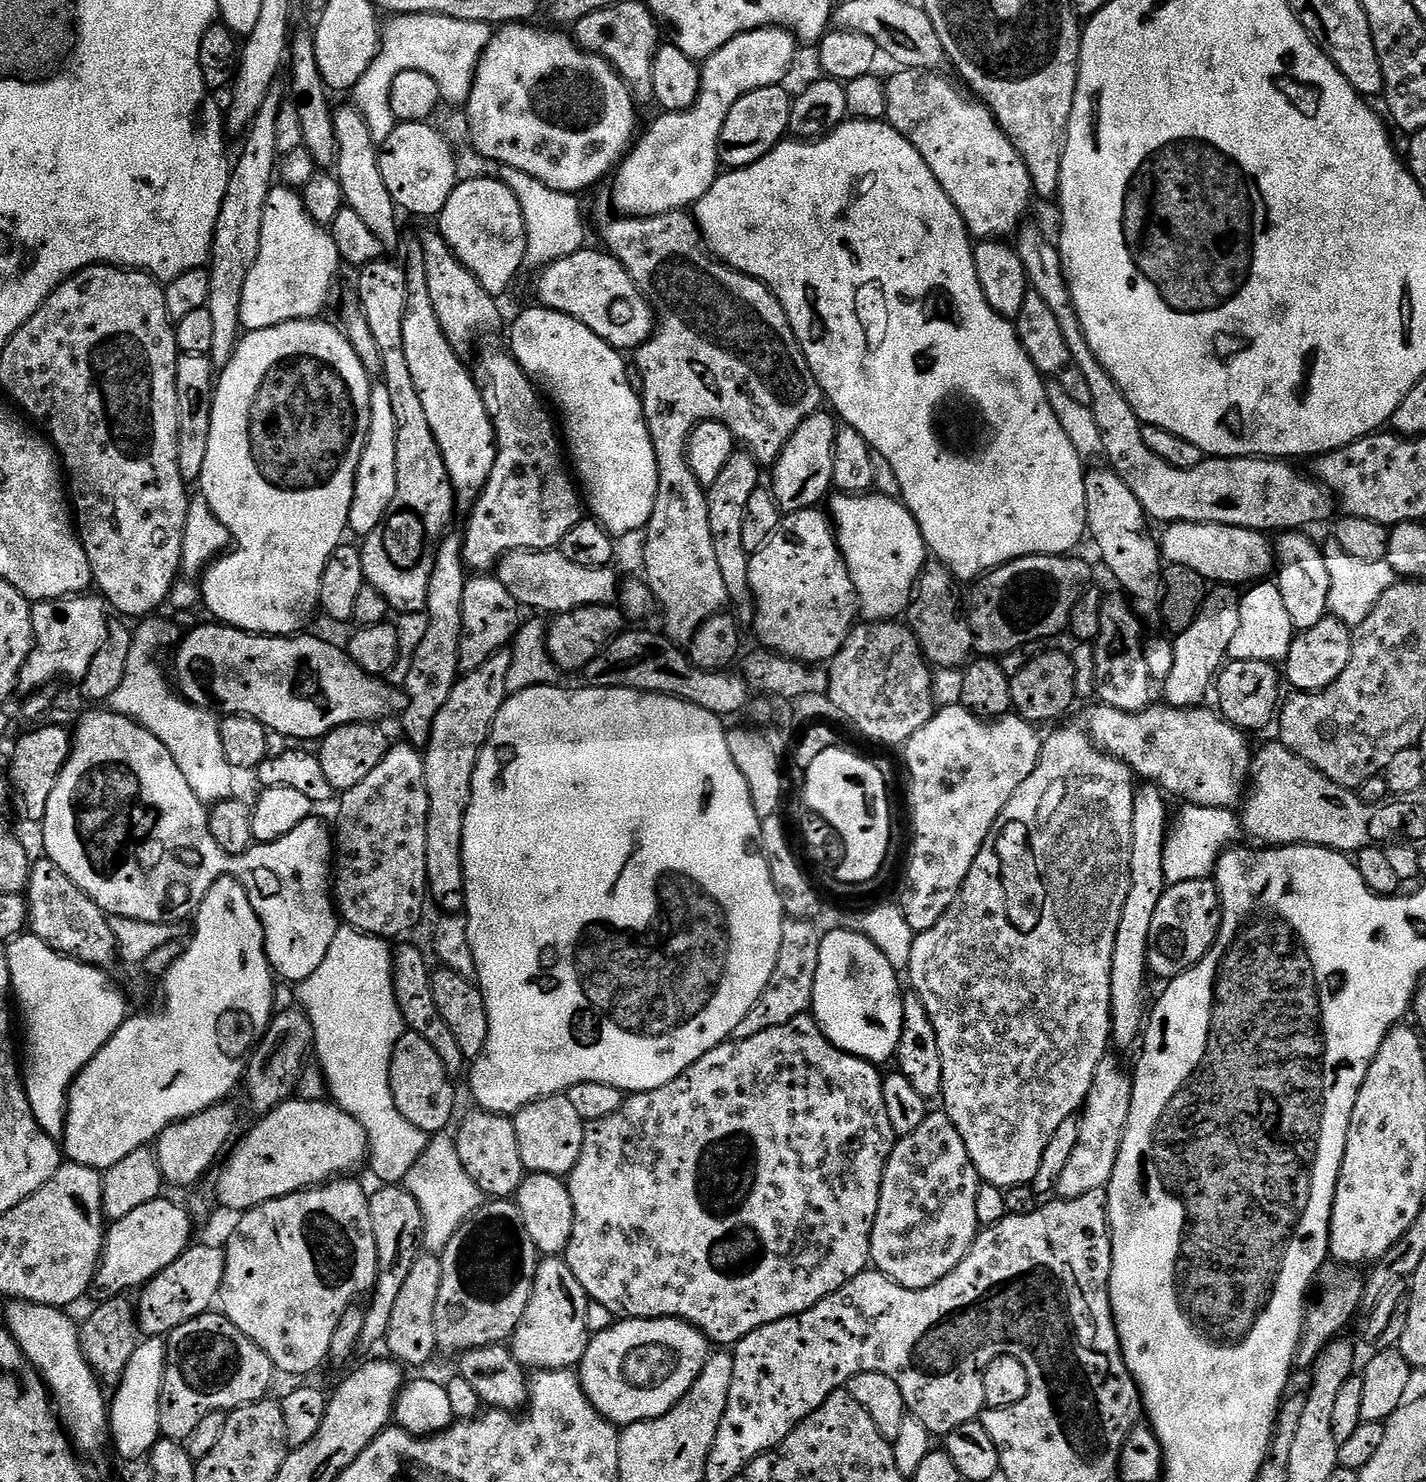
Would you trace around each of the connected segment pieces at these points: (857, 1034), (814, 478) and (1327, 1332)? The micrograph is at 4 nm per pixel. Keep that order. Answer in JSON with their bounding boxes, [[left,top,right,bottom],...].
[[811,927,904,1066],[770,411,838,513],[1296,1263,1364,1369]]

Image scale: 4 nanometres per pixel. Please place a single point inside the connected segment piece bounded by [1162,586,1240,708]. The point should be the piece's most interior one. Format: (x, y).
(1199, 652)

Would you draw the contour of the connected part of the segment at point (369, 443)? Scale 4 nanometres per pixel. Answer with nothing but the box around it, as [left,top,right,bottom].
[348,382,398,537]

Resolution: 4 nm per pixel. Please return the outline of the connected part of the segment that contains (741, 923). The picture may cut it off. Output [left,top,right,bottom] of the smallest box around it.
[462,684,786,1118]

